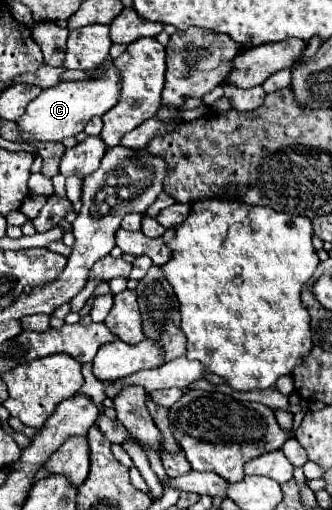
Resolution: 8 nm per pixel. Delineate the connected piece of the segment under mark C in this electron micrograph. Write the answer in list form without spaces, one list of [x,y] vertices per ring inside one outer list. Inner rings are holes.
[[[105,60],[101,68],[105,68],[107,72],[99,78],[81,82],[61,82],[53,88],[43,90],[35,100],[31,100],[25,108],[25,114],[17,120],[17,132],[21,140],[61,142],[63,138],[77,136],[79,132],[83,132],[85,124],[93,116],[103,116],[107,110],[111,110],[117,104],[119,96],[119,76],[111,60]]]

